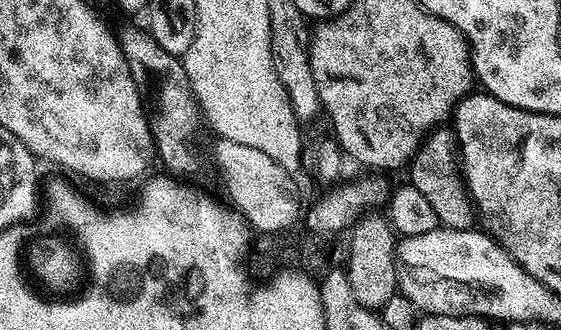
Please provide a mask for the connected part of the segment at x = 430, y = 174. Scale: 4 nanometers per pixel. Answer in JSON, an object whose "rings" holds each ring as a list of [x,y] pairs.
{"rings":[[[437,127],[420,143],[410,162],[412,184],[434,207],[440,225],[445,229],[470,229],[474,225],[474,206],[468,194],[468,184],[464,181],[462,162],[458,156],[456,134],[451,128]]]}

